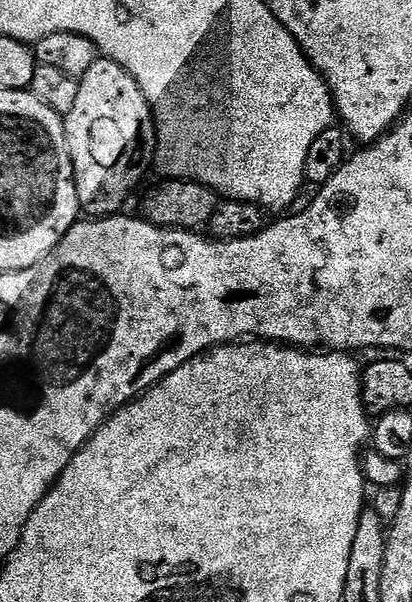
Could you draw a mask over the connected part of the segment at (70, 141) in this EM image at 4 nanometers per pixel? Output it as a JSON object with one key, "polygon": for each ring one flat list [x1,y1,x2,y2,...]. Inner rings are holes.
{"polygon":[[99,57,88,72,78,79,76,100,72,112,64,116,66,123,66,143,68,156,74,169,74,183,78,208,91,219,108,218,119,213,118,210,130,198,130,193,142,182,142,177,153,167,158,153,158,133,154,127,154,113,136,80,112,60]]}

